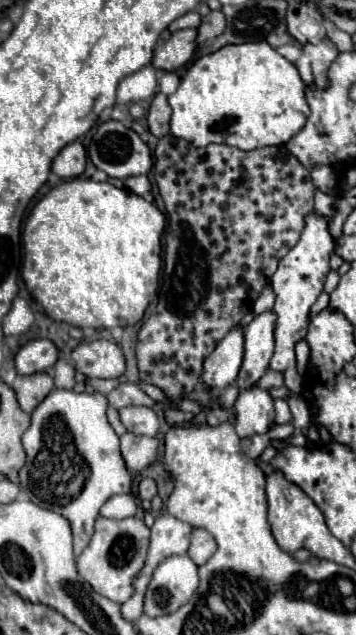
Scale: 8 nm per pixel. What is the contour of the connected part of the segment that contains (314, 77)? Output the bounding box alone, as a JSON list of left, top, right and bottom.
[296,38,338,90]

